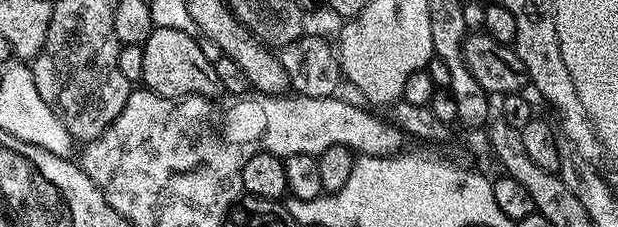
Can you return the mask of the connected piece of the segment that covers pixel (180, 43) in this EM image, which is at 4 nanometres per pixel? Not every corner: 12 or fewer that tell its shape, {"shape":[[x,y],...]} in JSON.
{"shape":[[156,27],[144,89],[212,98],[221,82],[188,30]]}

